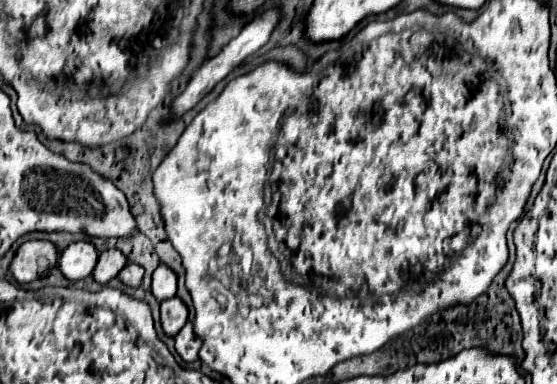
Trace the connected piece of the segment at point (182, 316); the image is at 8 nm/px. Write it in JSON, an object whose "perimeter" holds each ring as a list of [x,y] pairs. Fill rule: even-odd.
{"perimeter":[[[178,296],[168,298],[160,304],[160,320],[166,336],[176,336],[186,324],[186,318],[188,318],[188,310]]]}

